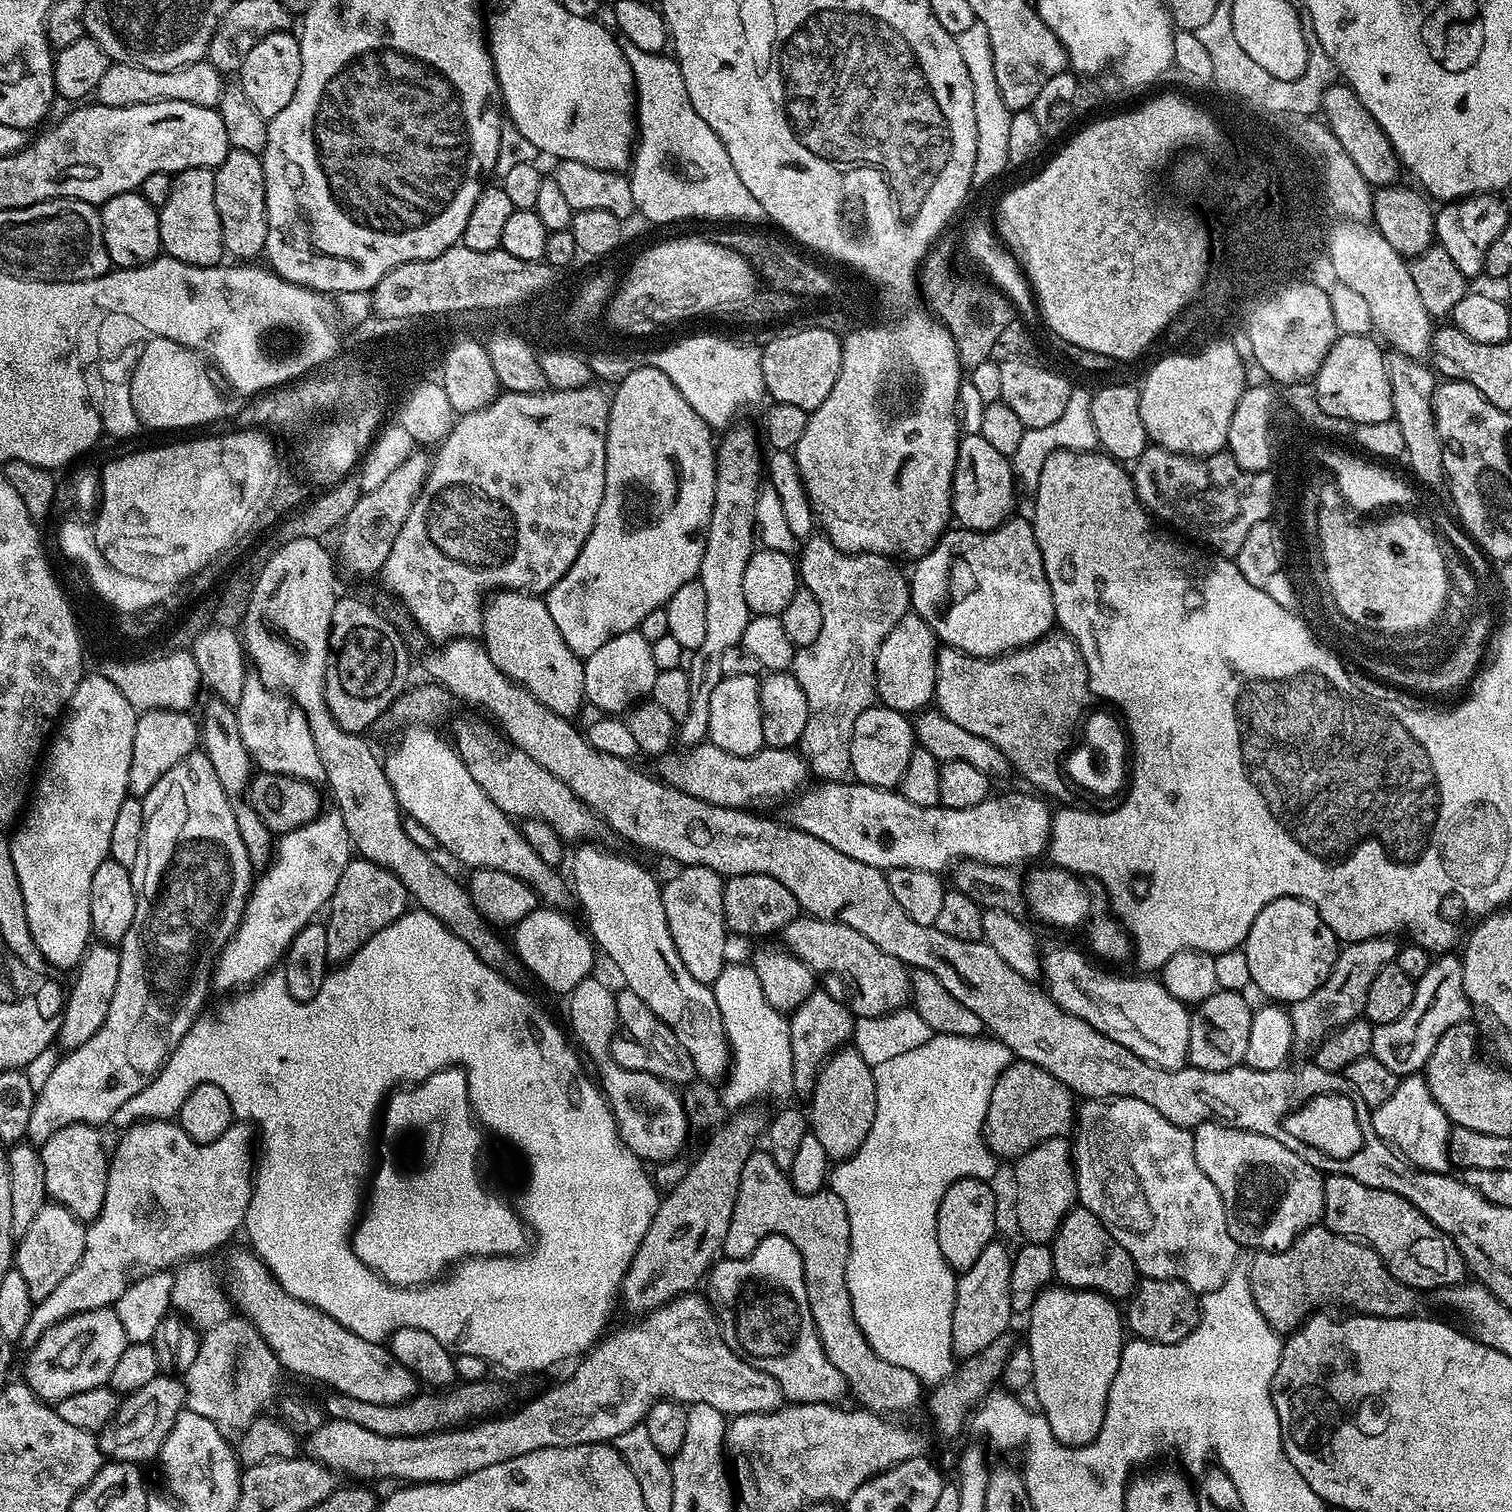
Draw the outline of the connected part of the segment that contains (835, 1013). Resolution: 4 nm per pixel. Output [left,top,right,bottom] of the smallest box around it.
[788,990,854,1098]

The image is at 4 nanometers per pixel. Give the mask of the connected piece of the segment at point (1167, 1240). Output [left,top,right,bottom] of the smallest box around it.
[1072,1096,1238,1294]

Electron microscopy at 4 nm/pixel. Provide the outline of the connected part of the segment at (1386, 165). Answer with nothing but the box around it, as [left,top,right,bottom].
[1320,82,1402,186]

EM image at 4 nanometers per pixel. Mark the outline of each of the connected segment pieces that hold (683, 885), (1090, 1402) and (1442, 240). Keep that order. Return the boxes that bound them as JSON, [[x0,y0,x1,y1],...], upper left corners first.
[[663,864,727,985],[1026,1286,1126,1448],[1435,194,1510,278]]

